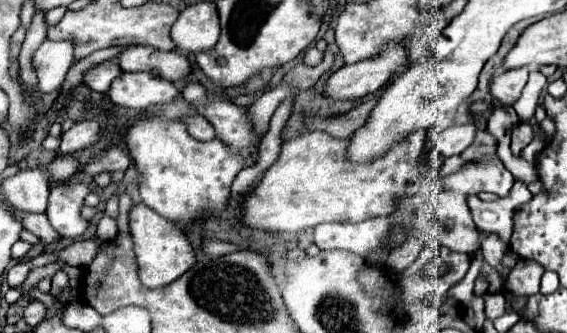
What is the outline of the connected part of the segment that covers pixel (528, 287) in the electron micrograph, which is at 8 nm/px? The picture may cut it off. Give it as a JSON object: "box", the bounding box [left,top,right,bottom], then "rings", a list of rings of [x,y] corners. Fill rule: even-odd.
{"box":[504,260,544,312],"rings":[[[534,260],[518,262],[507,278],[504,292],[506,312],[513,312],[509,300],[519,296],[530,296],[539,292],[544,268]]]}

